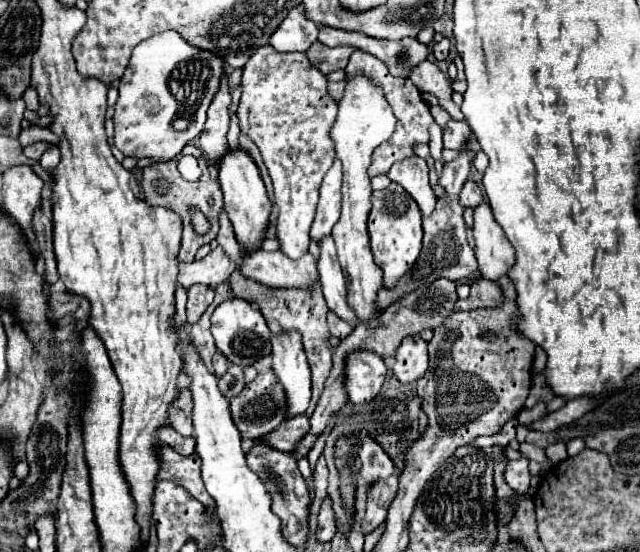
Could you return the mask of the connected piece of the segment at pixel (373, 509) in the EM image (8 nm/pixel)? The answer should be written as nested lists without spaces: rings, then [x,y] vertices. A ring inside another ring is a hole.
[[[390,476],[386,480],[374,484],[374,488],[370,488],[370,492],[368,492],[370,500],[366,500],[366,514],[360,522],[364,536],[374,532],[386,520],[386,514],[388,514],[388,508],[392,504],[394,496],[396,496],[396,490],[398,490],[396,476]]]

